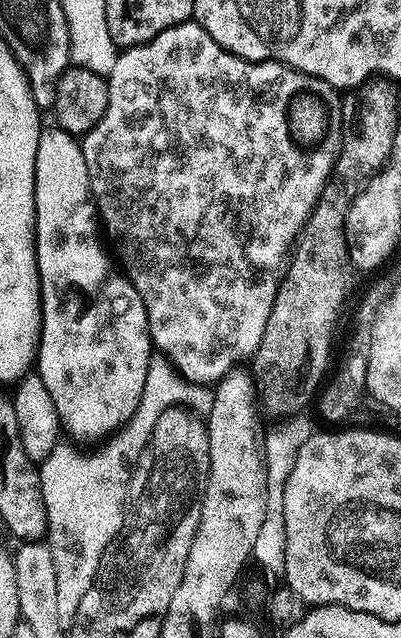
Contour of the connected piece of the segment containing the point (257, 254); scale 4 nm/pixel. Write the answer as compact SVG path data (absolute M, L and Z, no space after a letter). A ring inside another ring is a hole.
M195 21L179 23L170 29L166 29L162 33L158 33L158 37L154 37L148 43L121 50L114 61L114 69L106 78L108 80L108 104L106 105L106 113L102 113L102 121L98 121L98 125L94 125L94 129L90 129L82 137L82 146L84 149L84 156L86 157L86 169L90 177L92 200L96 202L96 214L102 224L103 234L106 236L107 242L111 244L111 246L112 243L116 246L114 255L118 260L119 266L122 268L124 274L128 276L128 280L134 285L134 289L138 289L138 297L142 297L142 305L146 309L146 317L148 318L148 331L152 335L153 348L155 348L159 354L164 355L168 359L168 362L171 363L189 383L215 385L239 364L236 362L238 362L243 355L248 357L255 353L258 349L258 345L262 341L262 333L266 329L266 321L270 317L270 309L274 305L276 288L280 286L286 260L289 258L296 240L300 238L300 232L304 230L304 222L310 217L310 213L314 209L314 205L322 193L324 183L328 180L328 174L332 172L332 167L336 163L336 155L340 152L340 134L344 128L344 122L342 122L339 117L334 118L334 115L328 112L327 103L339 104L342 99L341 92L335 89L325 90L325 95L320 91L308 92L308 87L304 83L311 84L313 82L314 78L310 73L298 71L292 67L288 67L284 63L253 61L251 59L238 57L234 53L230 53L222 45L218 45L218 41L214 41L214 37L210 37L210 33L206 33L206 29L202 29L199 23ZM319 119L324 123L328 123L333 119L333 123L329 125L328 131L316 131L316 122L318 122Z

